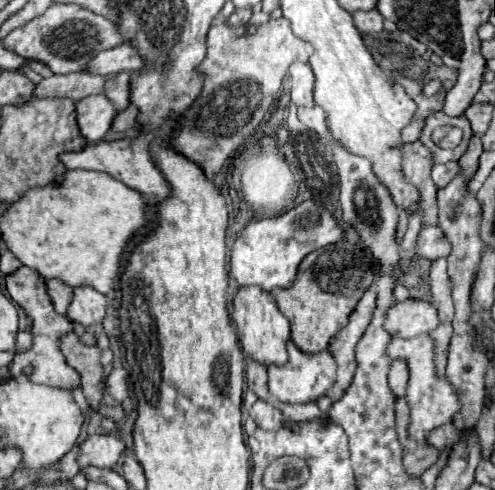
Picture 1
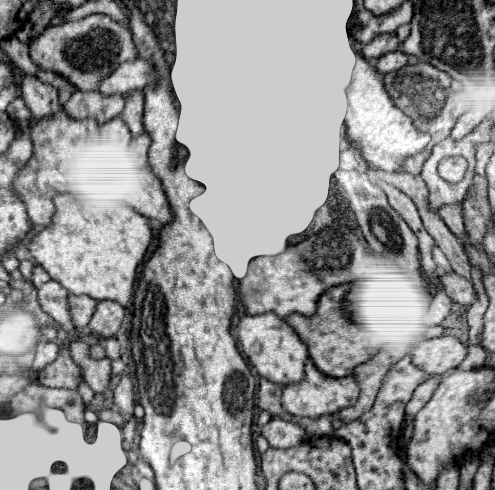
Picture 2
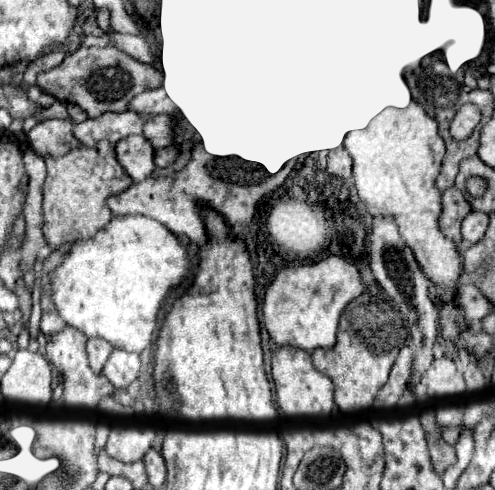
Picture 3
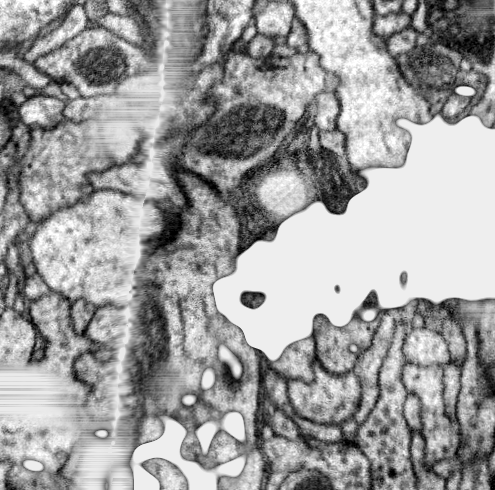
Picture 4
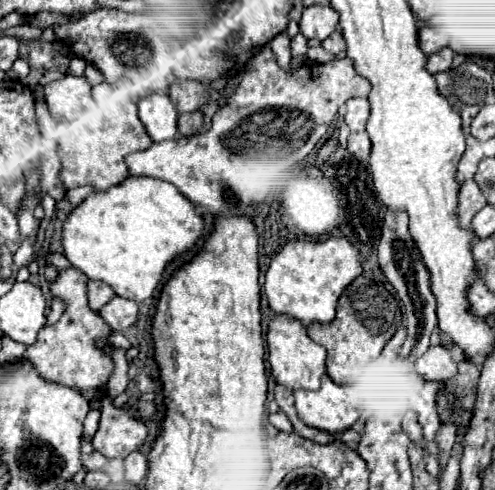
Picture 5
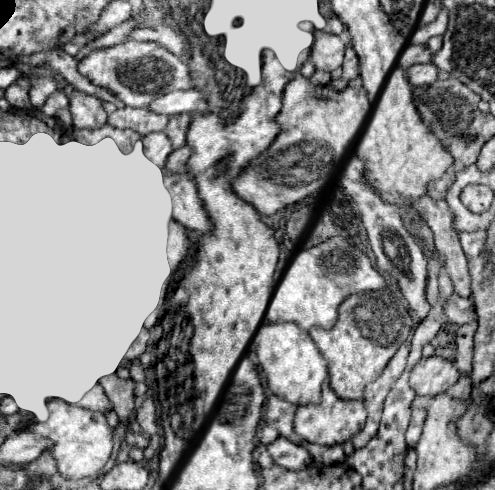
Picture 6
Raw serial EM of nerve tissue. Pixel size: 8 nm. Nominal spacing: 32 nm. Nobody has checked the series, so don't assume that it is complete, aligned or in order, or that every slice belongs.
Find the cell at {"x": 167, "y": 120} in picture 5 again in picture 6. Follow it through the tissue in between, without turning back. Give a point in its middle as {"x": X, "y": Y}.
{"x": 156, "y": 148}

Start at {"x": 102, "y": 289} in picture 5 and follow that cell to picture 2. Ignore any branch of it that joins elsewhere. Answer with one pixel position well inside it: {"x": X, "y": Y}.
{"x": 83, "y": 307}

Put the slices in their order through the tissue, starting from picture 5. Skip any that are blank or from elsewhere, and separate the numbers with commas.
5, 3, 4, 1, 6, 2

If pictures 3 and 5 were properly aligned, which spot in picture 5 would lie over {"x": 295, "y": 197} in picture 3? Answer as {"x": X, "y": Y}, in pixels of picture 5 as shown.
{"x": 310, "y": 175}

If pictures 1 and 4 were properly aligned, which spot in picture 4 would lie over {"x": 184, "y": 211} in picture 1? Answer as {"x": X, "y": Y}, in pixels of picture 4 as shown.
{"x": 196, "y": 218}

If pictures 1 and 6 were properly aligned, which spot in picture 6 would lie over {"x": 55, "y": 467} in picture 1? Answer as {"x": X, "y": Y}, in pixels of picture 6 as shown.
{"x": 85, "y": 488}

